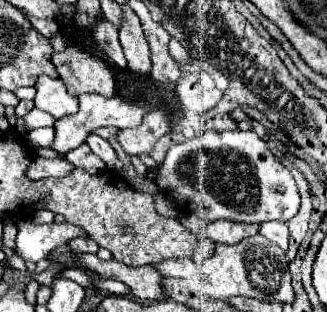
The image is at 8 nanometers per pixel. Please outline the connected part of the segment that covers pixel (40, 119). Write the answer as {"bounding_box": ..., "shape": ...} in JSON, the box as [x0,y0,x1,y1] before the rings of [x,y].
{"bounding_box":[24,108,56,136],"shape":[[[34,108],[32,112],[28,112],[28,114],[24,116],[24,136],[26,136],[26,132],[30,132],[30,130],[34,130],[34,128],[54,126],[54,122],[56,122],[54,116],[50,116],[50,114]]]}

